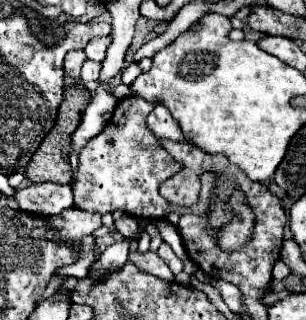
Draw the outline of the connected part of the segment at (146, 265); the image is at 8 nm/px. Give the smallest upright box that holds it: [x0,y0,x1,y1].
[129,251,174,281]

